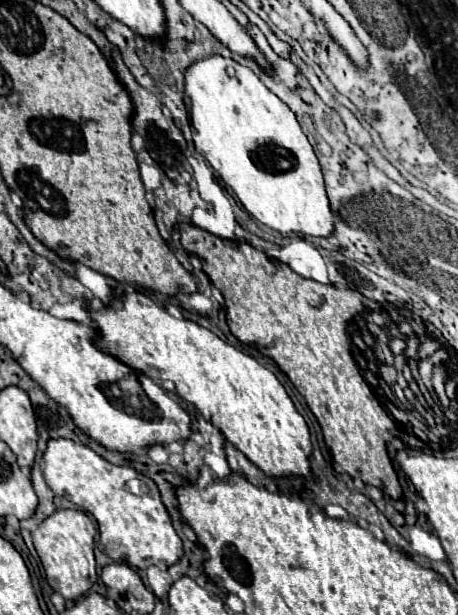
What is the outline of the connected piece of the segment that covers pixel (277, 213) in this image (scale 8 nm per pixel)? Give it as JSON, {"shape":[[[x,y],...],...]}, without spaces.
{"shape":[[[210,55],[198,61],[192,61],[184,71],[184,95],[188,101],[188,113],[192,123],[192,137],[196,151],[214,167],[222,181],[232,187],[244,209],[256,221],[264,223],[270,229],[286,233],[304,233],[328,237],[334,229],[332,211],[328,207],[328,197],[324,191],[324,179],[314,155],[312,145],[296,121],[296,115],[288,105],[278,99],[250,67],[226,59],[222,55]]]}

